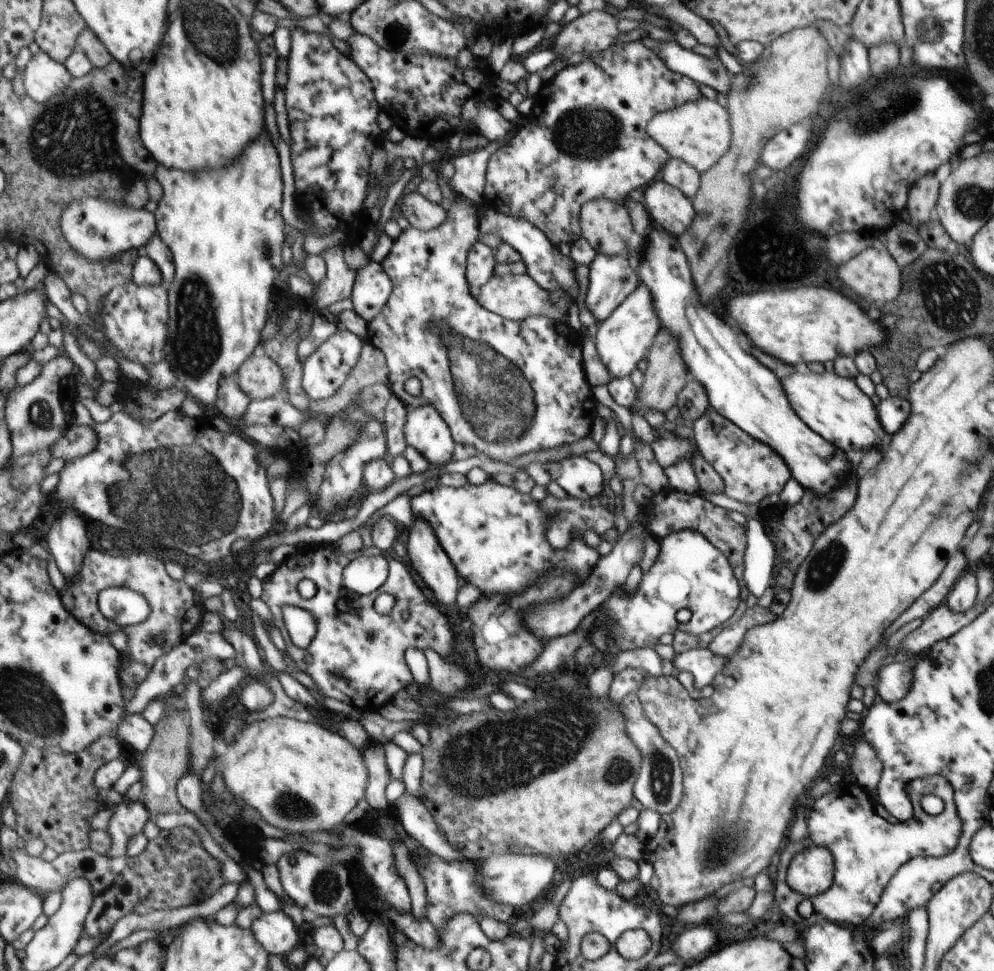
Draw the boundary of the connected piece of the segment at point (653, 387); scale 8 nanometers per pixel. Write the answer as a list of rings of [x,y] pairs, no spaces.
[[[665,327],[659,330],[657,336],[655,336],[655,342],[650,348],[650,354],[647,355],[646,361],[646,369],[642,374],[643,382],[634,404],[641,416],[647,407],[654,408],[662,413],[671,408],[676,404],[679,392],[689,382],[688,368],[682,359],[678,342],[669,331],[666,331]]]

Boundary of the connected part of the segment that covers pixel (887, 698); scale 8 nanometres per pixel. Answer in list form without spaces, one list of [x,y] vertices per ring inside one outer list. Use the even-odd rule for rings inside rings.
[[[924,652],[910,656],[904,662],[893,662],[885,667],[881,667],[878,670],[878,682],[875,687],[877,699],[889,704],[901,700],[907,694],[910,685],[912,666],[923,655]]]

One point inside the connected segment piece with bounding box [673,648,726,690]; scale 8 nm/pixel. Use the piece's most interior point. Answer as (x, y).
(703, 664)

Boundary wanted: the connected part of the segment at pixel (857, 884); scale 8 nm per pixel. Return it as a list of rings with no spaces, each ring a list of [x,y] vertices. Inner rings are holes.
[[[941,775],[914,778],[905,785],[905,793],[909,798],[909,803],[911,803],[912,817],[906,821],[898,821],[896,824],[887,824],[883,818],[875,816],[873,810],[871,810],[872,801],[867,792],[855,783],[842,781],[832,787],[829,792],[819,796],[819,798],[813,802],[811,812],[809,812],[807,822],[805,822],[808,835],[800,841],[797,841],[796,844],[788,842],[787,846],[781,849],[781,854],[779,854],[775,881],[773,882],[774,910],[778,911],[780,915],[785,914],[785,916],[793,922],[792,924],[799,932],[821,921],[829,921],[830,923],[836,924],[853,924],[853,926],[857,926],[857,924],[861,924],[865,918],[868,918],[871,911],[877,906],[877,902],[881,898],[886,884],[893,878],[894,872],[897,871],[903,863],[915,857],[942,857],[953,851],[959,844],[963,824],[956,810],[953,787],[949,785],[949,782]],[[926,794],[933,794],[941,799],[941,802],[944,804],[941,813],[928,815],[921,809],[919,800]],[[810,845],[824,846],[829,849],[834,862],[834,876],[830,887],[825,890],[825,892],[807,897],[812,904],[812,913],[808,918],[803,918],[797,915],[796,908],[797,904],[806,896],[786,885],[786,867],[791,857],[797,851]]]

